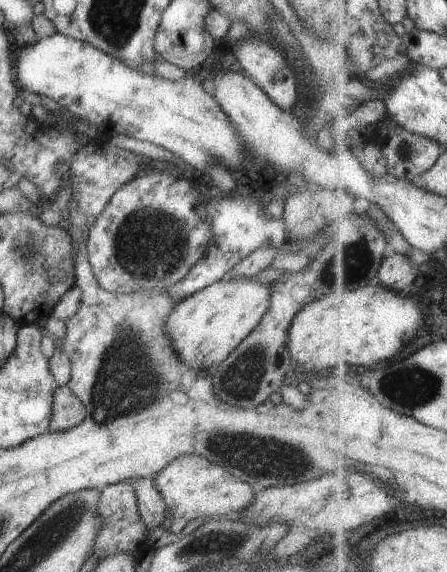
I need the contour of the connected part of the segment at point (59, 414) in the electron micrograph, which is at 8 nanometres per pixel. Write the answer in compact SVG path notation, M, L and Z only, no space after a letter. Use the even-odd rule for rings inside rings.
M57 386L53 392L48 431L65 431L83 421L85 405L65 386Z

